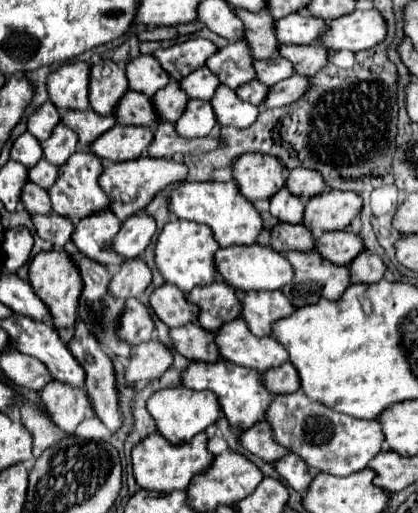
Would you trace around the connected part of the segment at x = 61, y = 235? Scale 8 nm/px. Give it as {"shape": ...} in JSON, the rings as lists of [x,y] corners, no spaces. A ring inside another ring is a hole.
{"shape":[[[36,215],[32,217],[34,225],[36,225],[36,233],[50,241],[54,247],[64,247],[70,241],[70,235],[74,233],[74,225],[70,219],[66,217],[58,217],[58,215]]]}

